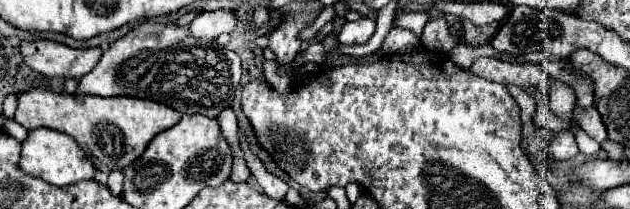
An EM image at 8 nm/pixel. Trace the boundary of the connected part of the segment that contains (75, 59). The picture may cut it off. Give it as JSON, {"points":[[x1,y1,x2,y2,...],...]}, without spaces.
{"points":[[22,41,20,53,24,63,44,77,80,79,98,63,102,51,72,49,56,41]]}

